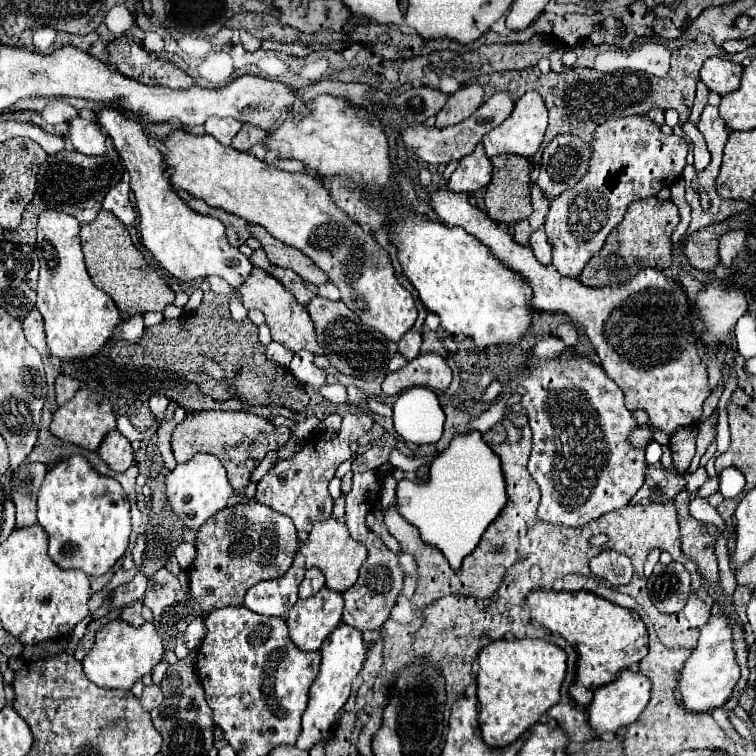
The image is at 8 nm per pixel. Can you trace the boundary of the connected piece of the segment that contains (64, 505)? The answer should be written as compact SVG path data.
M75 454L55 464L37 492L37 521L49 534L49 556L59 568L77 568L87 576L105 574L127 550L131 534L129 500L121 486L97 474L89 460Z

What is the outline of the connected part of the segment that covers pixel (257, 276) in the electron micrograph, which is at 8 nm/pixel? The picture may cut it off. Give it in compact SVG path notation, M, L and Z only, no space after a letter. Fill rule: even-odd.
M253 268L251 276L245 280L245 284L239 288L237 294L247 310L257 308L265 314L265 322L271 328L275 342L283 344L291 352L299 352L305 348L313 354L323 354L317 344L315 326L313 326L313 320L309 318L309 312L305 310L305 306L295 302L293 294L289 290L285 290L285 286L281 286L281 282L277 282L277 278L273 278L271 274L265 274L261 268Z

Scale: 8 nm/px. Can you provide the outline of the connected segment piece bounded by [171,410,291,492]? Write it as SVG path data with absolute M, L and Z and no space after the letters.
M203 410L193 416L187 416L173 432L173 454L175 460L187 462L197 452L209 452L215 454L223 466L227 468L229 482L235 492L243 490L249 484L251 472L257 468L257 464L265 458L269 450L277 450L281 444L285 444L291 438L291 432L287 426L273 426L269 420L243 412L243 410L229 410L229 412L215 412L215 410Z

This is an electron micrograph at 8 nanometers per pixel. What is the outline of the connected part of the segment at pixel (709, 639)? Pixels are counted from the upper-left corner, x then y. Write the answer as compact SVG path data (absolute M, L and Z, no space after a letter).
M713 610L711 620L699 634L697 648L691 652L691 656L687 658L681 670L681 678L677 686L681 694L681 702L691 712L711 712L729 700L737 680L739 680L739 666L733 652L731 628L727 626L725 618L719 616L717 610Z

